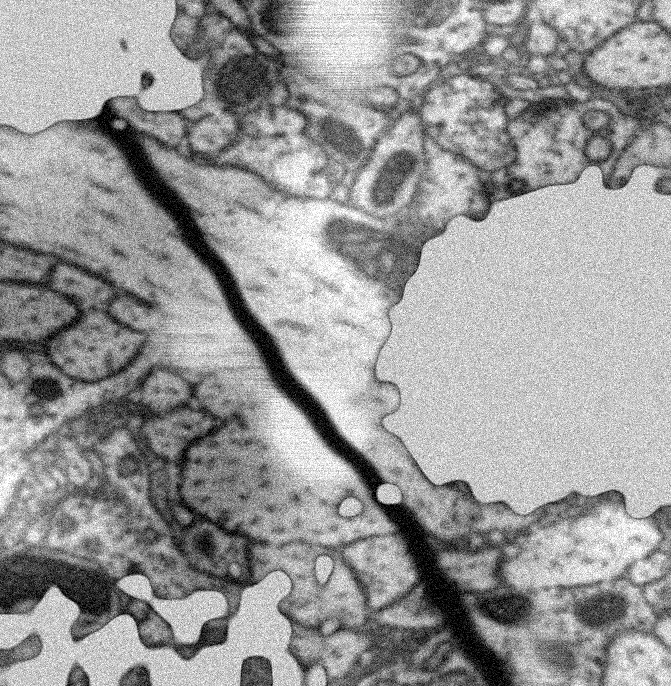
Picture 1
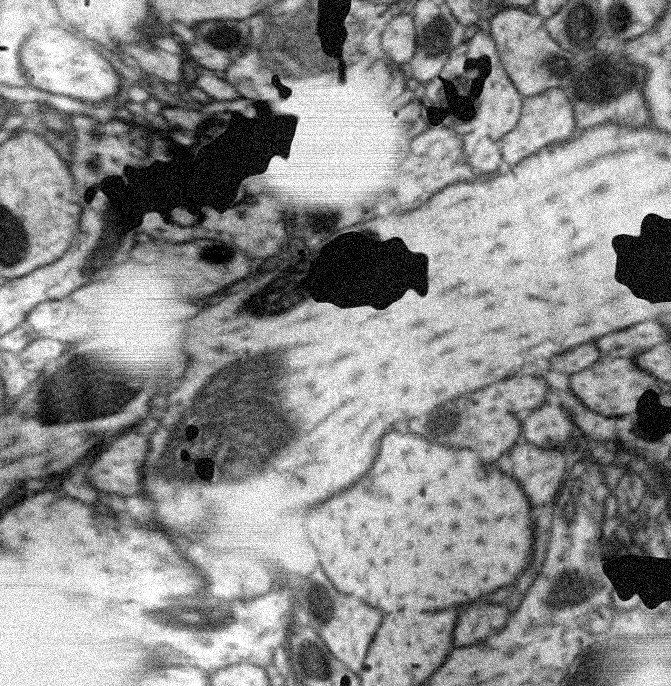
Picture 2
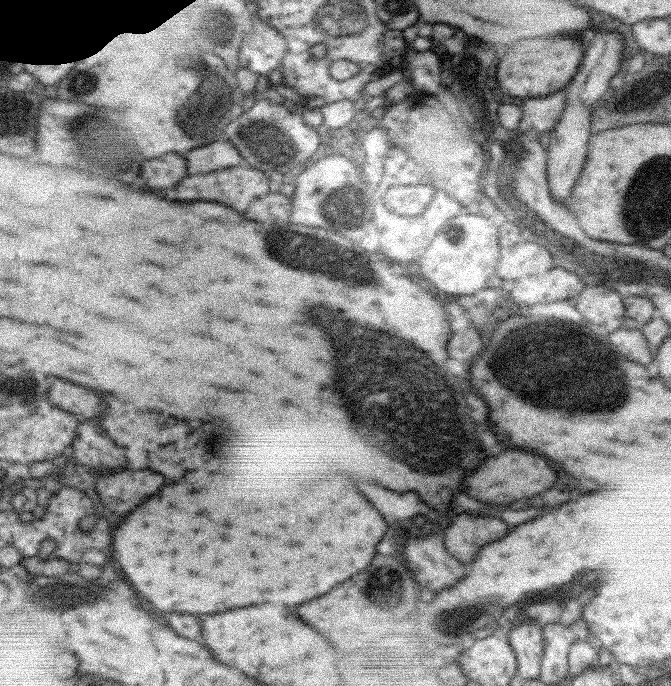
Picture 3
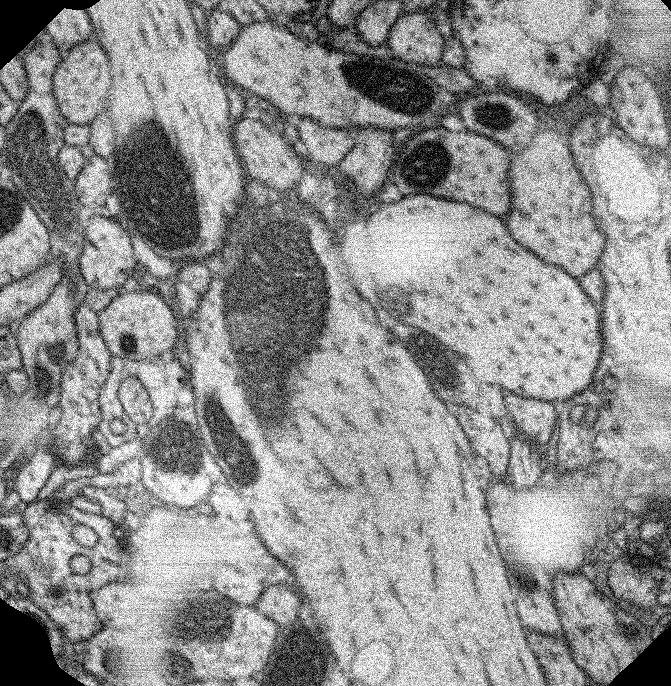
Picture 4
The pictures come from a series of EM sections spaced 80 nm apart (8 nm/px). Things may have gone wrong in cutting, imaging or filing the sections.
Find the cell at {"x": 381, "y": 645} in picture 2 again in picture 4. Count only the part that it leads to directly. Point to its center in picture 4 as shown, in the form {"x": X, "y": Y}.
{"x": 551, "y": 219}

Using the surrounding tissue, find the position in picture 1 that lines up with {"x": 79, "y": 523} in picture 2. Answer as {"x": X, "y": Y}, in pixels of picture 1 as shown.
{"x": 569, "y": 530}

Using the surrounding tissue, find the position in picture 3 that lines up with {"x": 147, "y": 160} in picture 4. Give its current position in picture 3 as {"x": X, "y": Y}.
{"x": 581, "y": 372}

